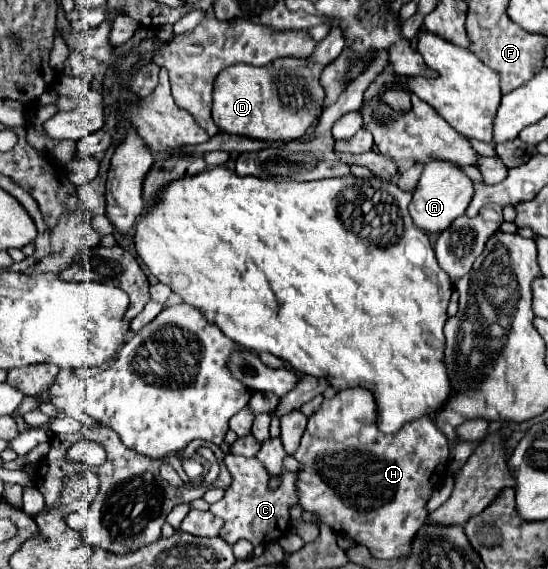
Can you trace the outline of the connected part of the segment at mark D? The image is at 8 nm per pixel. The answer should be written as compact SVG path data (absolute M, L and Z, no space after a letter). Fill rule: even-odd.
M333 25L331 33L319 45L329 45L329 53L317 49L309 59L295 59L295 71L281 71L281 79L275 77L271 67L253 67L247 63L225 67L214 81L212 117L215 125L225 133L261 141L295 141L303 137L307 127L321 115L323 91L319 85L319 75L323 67L343 51L343 29ZM311 89L319 89L319 93L311 93Z

